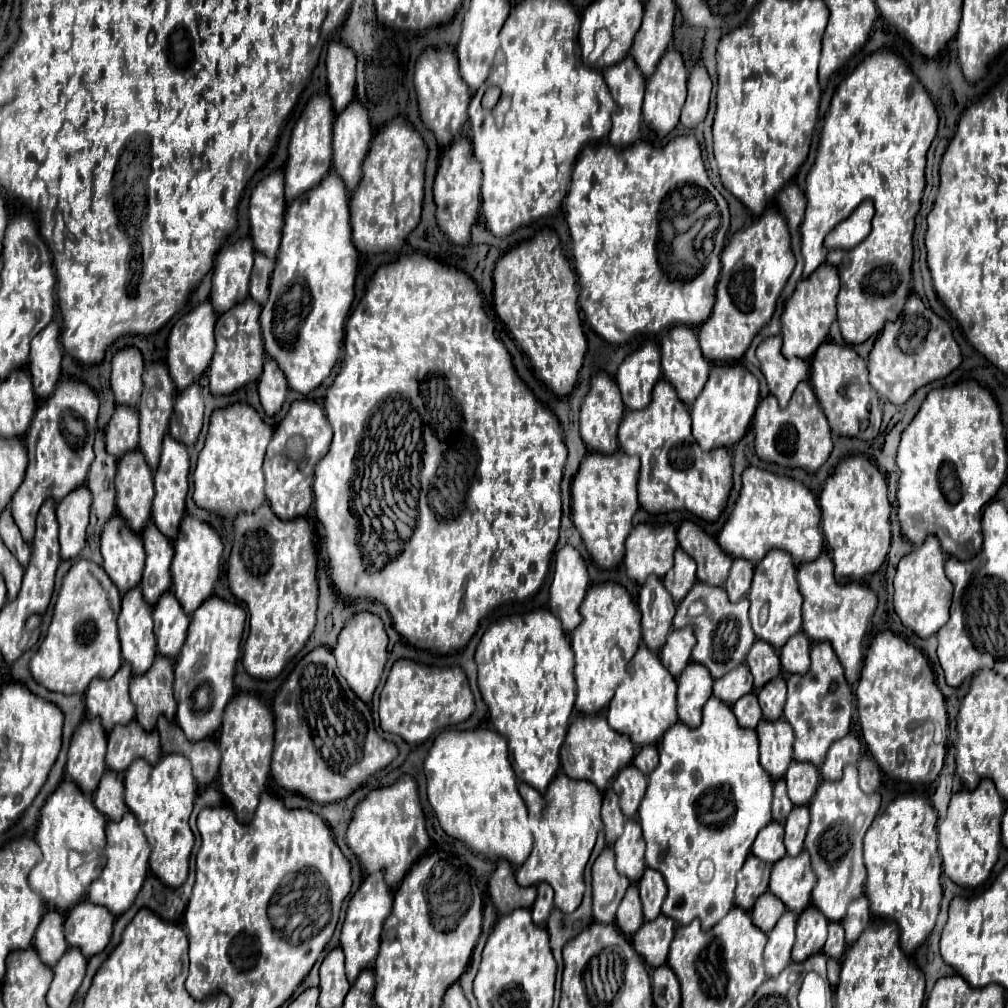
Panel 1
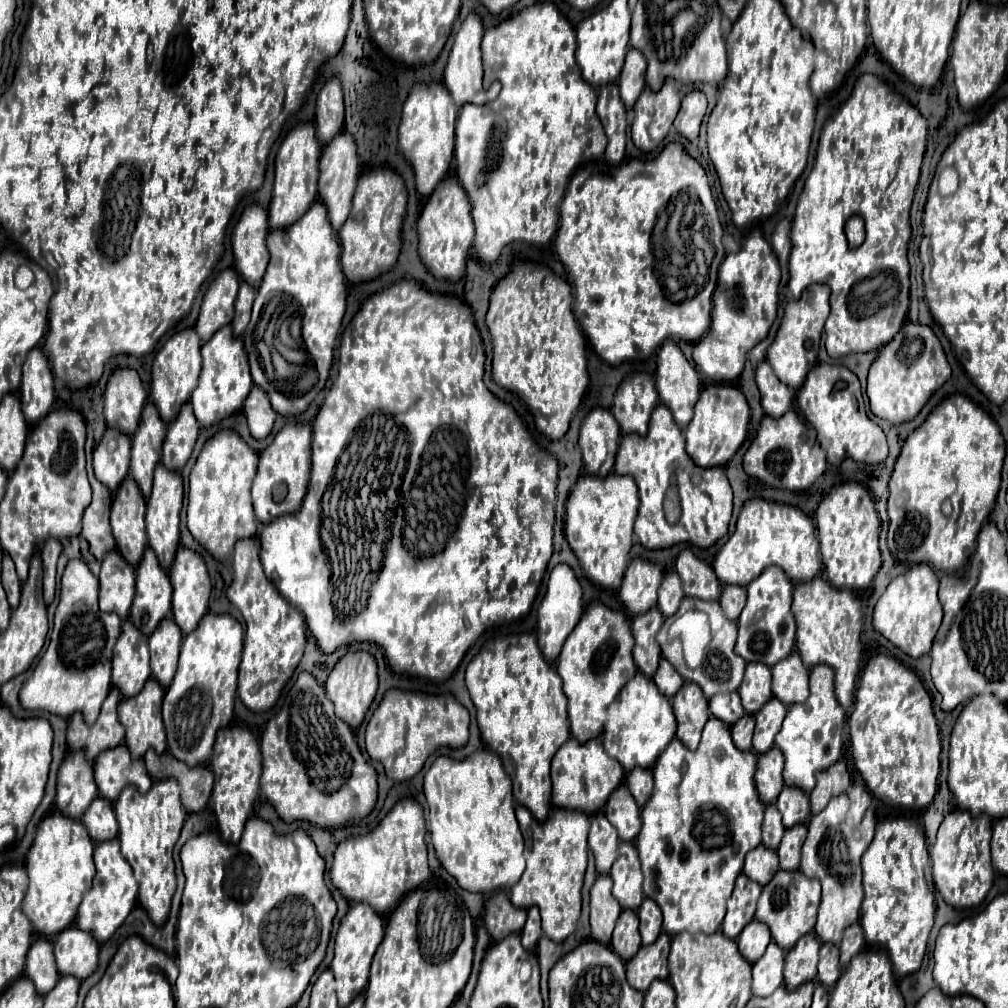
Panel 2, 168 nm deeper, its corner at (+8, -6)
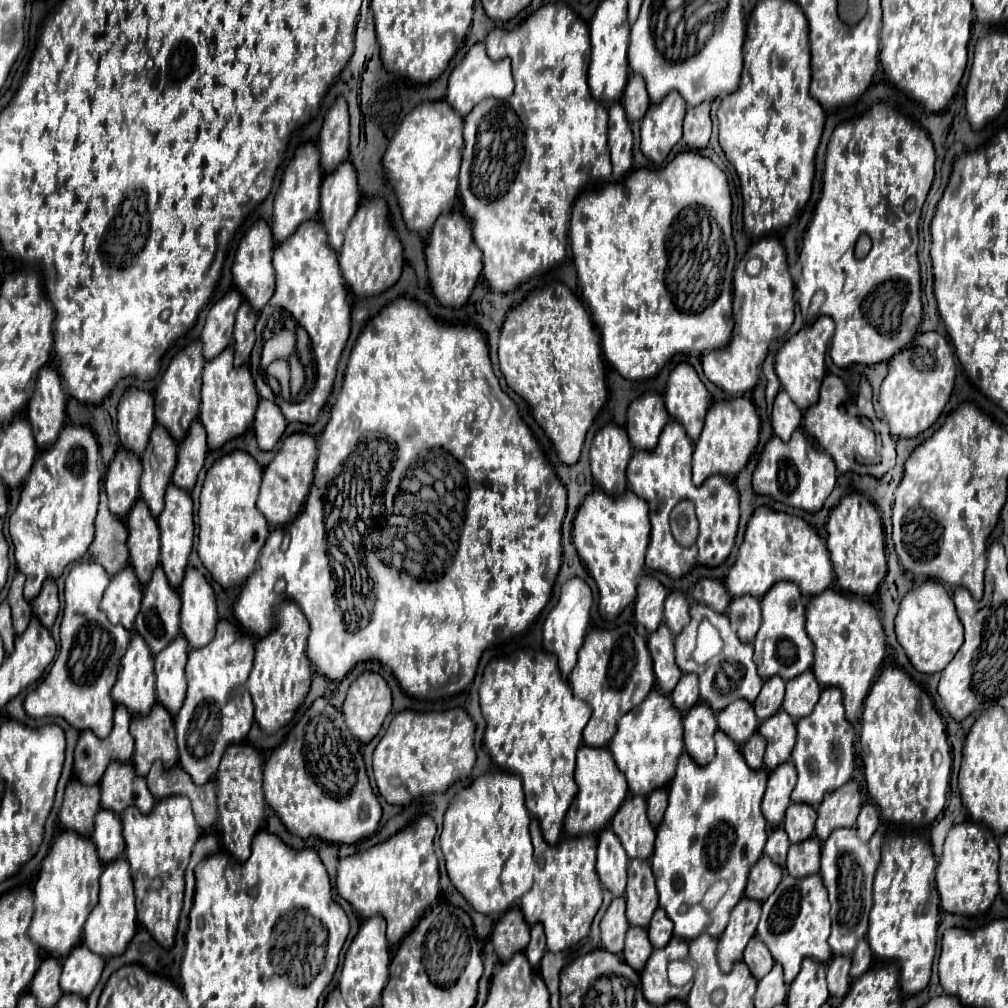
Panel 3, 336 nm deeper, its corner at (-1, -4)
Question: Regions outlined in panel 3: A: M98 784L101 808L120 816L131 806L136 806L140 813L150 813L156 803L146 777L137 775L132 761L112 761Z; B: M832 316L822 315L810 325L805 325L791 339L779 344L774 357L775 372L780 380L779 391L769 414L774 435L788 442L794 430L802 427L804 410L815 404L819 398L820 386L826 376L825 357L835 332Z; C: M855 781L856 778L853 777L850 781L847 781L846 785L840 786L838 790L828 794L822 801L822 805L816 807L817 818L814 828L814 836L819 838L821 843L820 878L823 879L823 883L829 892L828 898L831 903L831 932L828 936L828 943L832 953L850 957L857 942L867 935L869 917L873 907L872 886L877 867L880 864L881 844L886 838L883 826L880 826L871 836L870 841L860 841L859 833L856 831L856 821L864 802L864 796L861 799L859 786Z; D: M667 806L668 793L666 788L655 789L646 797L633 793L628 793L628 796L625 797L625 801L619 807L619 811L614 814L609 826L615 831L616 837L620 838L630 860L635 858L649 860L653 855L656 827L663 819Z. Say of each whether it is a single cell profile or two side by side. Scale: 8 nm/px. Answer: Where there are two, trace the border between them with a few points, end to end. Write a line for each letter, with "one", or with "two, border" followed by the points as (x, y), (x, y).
A: one
B: two, border (781, 387), (791, 399), (803, 411)
C: two, border (855, 826), (836, 828), (824, 840), (820, 841)
D: two, border (646, 797), (646, 814), (649, 821), (655, 827)

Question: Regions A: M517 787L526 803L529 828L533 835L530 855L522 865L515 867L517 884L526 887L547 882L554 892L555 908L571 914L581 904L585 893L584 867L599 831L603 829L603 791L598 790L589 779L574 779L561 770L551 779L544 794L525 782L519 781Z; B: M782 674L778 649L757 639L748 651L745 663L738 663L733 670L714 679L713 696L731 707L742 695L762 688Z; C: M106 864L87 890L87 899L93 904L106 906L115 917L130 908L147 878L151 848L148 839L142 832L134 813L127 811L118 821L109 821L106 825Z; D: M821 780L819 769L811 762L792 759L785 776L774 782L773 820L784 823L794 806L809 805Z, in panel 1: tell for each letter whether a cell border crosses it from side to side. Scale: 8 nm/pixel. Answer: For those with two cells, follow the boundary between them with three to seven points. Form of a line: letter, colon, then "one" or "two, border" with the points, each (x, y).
A: one
B: two, border (745, 663), (751, 673), (755, 688)
C: one
D: two, border (784, 777), (787, 794), (795, 805)

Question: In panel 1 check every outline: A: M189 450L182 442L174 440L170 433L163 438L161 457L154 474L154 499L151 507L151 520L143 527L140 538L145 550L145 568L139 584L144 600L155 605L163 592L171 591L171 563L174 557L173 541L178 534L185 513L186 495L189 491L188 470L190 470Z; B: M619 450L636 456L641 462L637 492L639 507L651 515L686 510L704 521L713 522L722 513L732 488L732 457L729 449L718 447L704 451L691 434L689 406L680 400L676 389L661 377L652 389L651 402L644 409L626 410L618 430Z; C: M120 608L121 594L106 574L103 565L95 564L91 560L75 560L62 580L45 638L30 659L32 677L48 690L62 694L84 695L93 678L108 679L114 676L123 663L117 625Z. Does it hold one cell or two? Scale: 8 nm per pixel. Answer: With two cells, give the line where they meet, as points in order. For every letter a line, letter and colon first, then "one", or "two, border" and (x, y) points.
A: two, border (151, 518), (153, 523), (172, 541)
B: one
C: one

